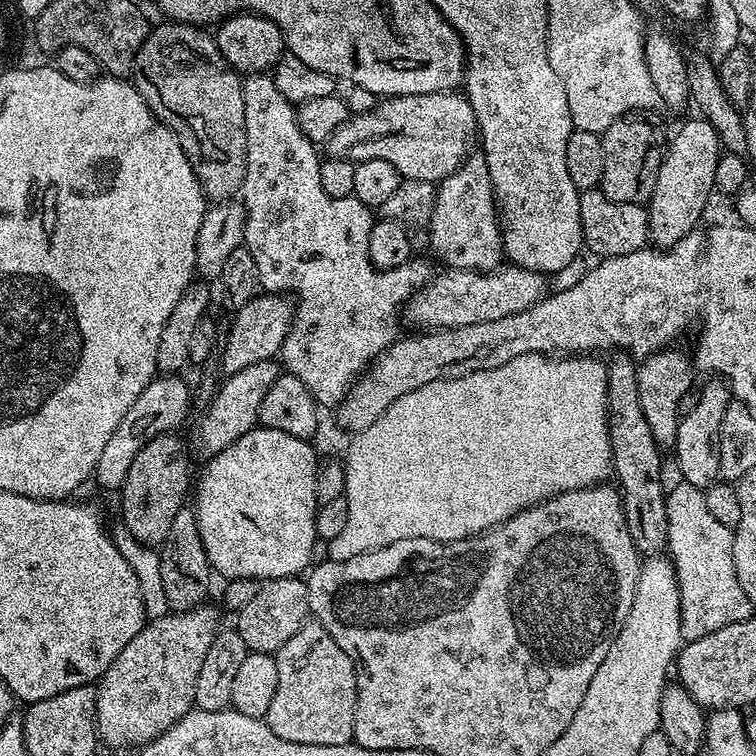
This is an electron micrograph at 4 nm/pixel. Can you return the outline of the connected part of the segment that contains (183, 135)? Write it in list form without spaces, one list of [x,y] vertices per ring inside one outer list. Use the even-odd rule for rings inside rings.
[[[163,22],[151,29],[134,58],[130,77],[154,115],[178,138],[205,197],[212,202],[233,199],[244,187],[246,174],[246,102],[244,80],[222,58],[215,35],[195,24]]]

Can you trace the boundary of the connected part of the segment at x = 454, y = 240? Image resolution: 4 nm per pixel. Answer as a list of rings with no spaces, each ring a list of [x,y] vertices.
[[[483,151],[465,156],[460,169],[436,184],[436,201],[426,235],[433,254],[449,269],[490,272],[505,263],[504,235],[500,232],[496,195]]]

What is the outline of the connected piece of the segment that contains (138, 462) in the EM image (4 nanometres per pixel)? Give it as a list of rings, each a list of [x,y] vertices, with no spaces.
[[[179,435],[159,436],[142,446],[138,458],[134,458],[130,466],[130,474],[126,474],[124,484],[118,490],[120,496],[119,519],[138,538],[138,542],[149,546],[160,546],[173,525],[178,512],[185,508],[190,496],[190,480],[188,484],[189,449],[179,440]]]

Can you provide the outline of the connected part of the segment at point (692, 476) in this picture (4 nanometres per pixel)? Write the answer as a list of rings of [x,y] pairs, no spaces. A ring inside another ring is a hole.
[[[720,378],[709,379],[709,384],[700,392],[696,401],[681,415],[676,431],[674,458],[682,470],[684,480],[694,486],[707,489],[709,484],[717,483],[720,476],[720,431],[726,406],[733,403],[734,397],[725,381]],[[689,411],[689,412],[688,412]]]

